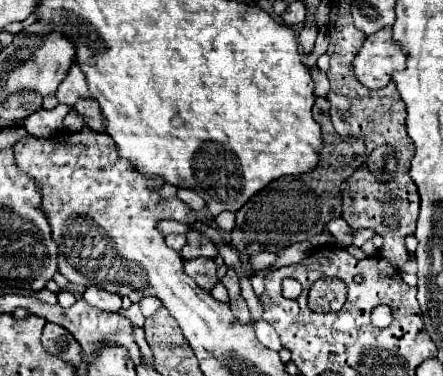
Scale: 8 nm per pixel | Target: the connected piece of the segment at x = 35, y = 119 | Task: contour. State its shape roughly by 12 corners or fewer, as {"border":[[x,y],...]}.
{"border":[[59,103],[53,111],[35,111],[25,131],[35,137],[59,135],[73,107]]}

